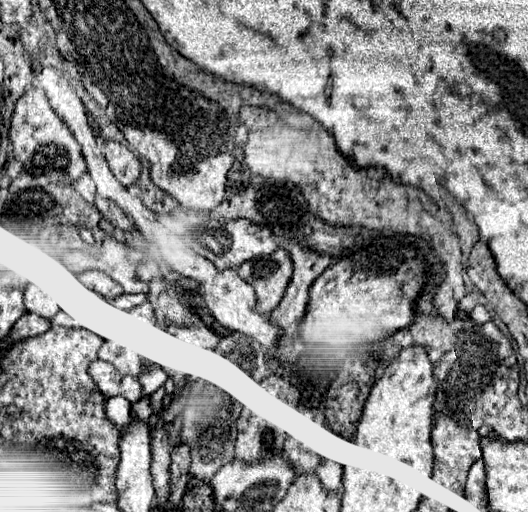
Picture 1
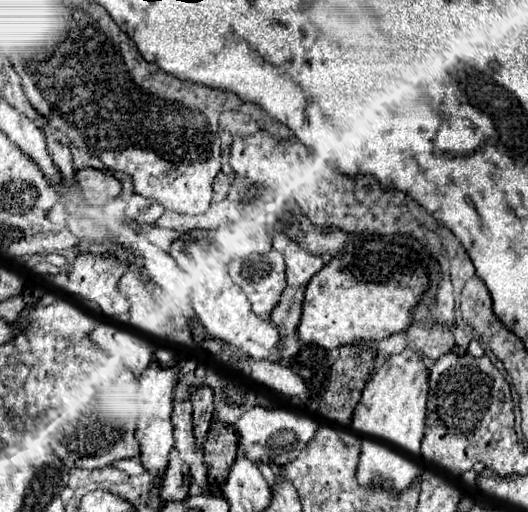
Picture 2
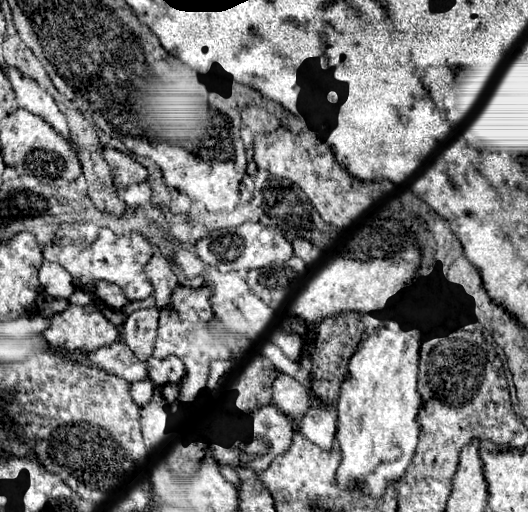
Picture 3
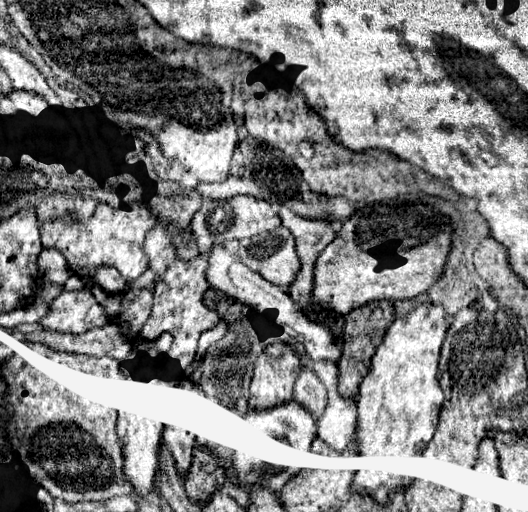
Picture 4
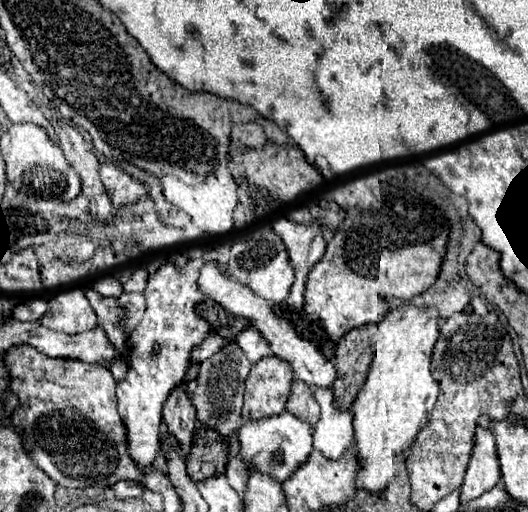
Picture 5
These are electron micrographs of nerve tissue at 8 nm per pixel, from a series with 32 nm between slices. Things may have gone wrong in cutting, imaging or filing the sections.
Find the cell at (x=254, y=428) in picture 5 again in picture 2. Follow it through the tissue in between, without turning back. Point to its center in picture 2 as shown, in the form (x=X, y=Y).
(x=265, y=434)

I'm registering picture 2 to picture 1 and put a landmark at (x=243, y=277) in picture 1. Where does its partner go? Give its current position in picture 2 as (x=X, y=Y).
(x=233, y=278)

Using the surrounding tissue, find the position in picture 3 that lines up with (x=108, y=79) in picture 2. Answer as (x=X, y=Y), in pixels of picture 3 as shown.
(x=130, y=69)

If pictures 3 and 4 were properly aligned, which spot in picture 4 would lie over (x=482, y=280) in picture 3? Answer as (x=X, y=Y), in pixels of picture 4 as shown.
(x=505, y=260)

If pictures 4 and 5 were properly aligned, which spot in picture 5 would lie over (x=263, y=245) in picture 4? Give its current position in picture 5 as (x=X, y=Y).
(x=252, y=254)

